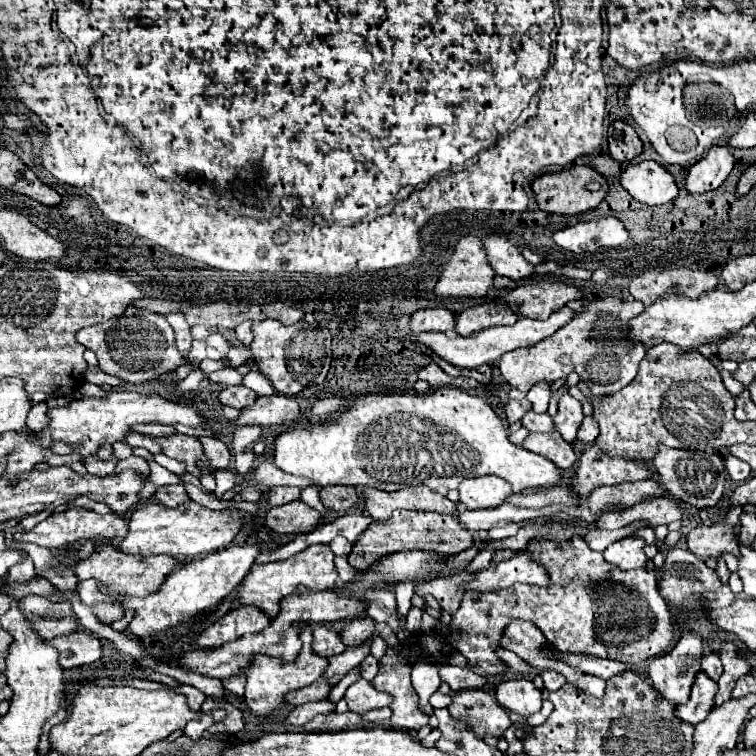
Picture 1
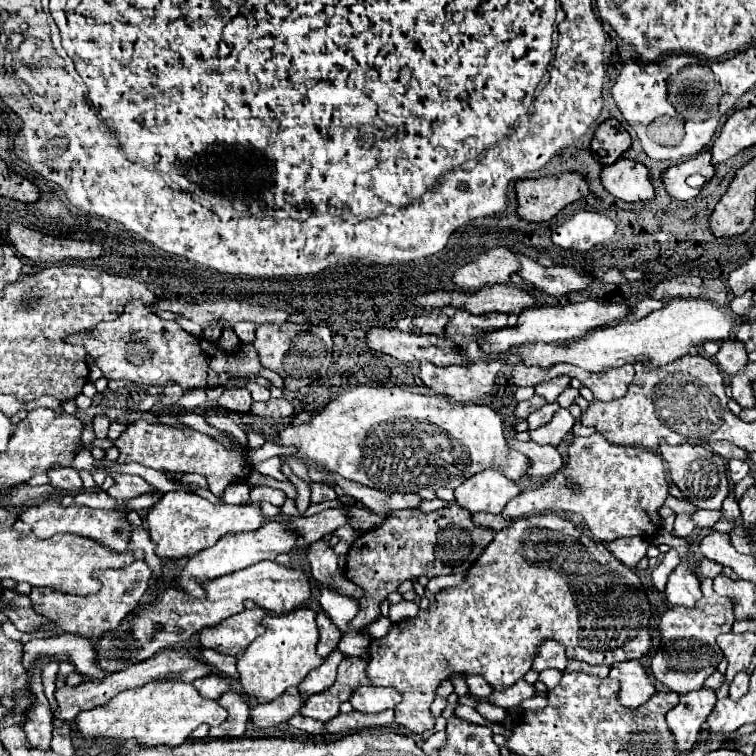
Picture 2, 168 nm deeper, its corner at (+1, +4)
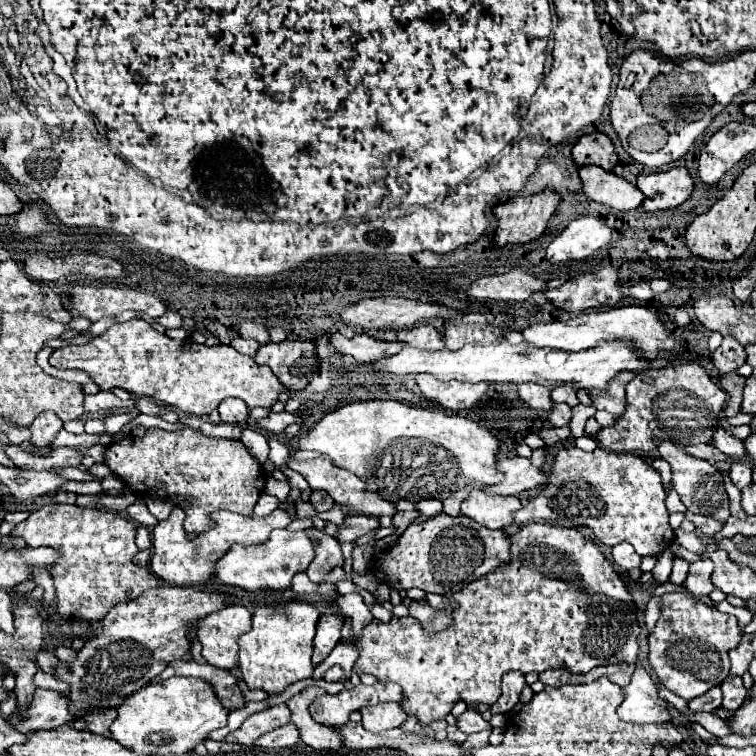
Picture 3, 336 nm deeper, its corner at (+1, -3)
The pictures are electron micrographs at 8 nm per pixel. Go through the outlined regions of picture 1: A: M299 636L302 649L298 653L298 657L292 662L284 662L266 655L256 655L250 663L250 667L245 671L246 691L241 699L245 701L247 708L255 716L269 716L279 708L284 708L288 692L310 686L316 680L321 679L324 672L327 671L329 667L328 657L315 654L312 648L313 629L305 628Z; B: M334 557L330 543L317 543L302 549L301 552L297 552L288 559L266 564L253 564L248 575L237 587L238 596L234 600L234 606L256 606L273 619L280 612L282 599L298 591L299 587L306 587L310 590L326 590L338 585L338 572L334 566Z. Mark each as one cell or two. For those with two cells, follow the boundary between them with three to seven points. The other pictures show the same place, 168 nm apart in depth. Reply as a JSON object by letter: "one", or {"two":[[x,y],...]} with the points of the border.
{"A":"one","B":"one"}

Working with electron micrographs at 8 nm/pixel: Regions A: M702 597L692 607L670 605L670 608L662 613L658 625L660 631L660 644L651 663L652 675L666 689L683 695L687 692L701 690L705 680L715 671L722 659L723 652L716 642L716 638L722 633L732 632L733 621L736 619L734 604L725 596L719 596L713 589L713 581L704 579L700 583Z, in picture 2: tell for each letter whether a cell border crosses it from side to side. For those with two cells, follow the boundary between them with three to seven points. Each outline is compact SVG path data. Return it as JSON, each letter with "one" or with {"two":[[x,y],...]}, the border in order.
{"A":"one"}

